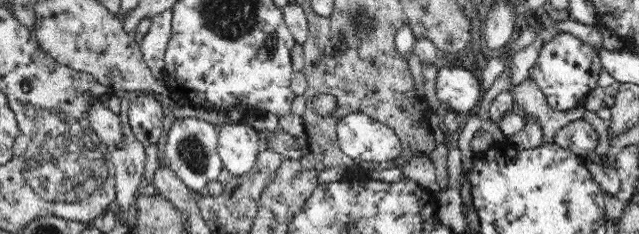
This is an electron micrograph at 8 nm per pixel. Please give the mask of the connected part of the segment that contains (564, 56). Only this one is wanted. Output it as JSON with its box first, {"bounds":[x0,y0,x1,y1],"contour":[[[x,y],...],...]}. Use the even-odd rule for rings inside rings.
{"bounds":[530,33,604,112],"contour":[[[559,33],[555,35],[552,41],[545,43],[541,47],[537,59],[536,65],[530,70],[530,78],[532,78],[536,82],[536,85],[544,92],[546,102],[548,102],[550,107],[561,112],[568,112],[582,105],[586,94],[599,87],[598,81],[601,72],[604,71],[598,59],[596,49],[571,33]]]}

